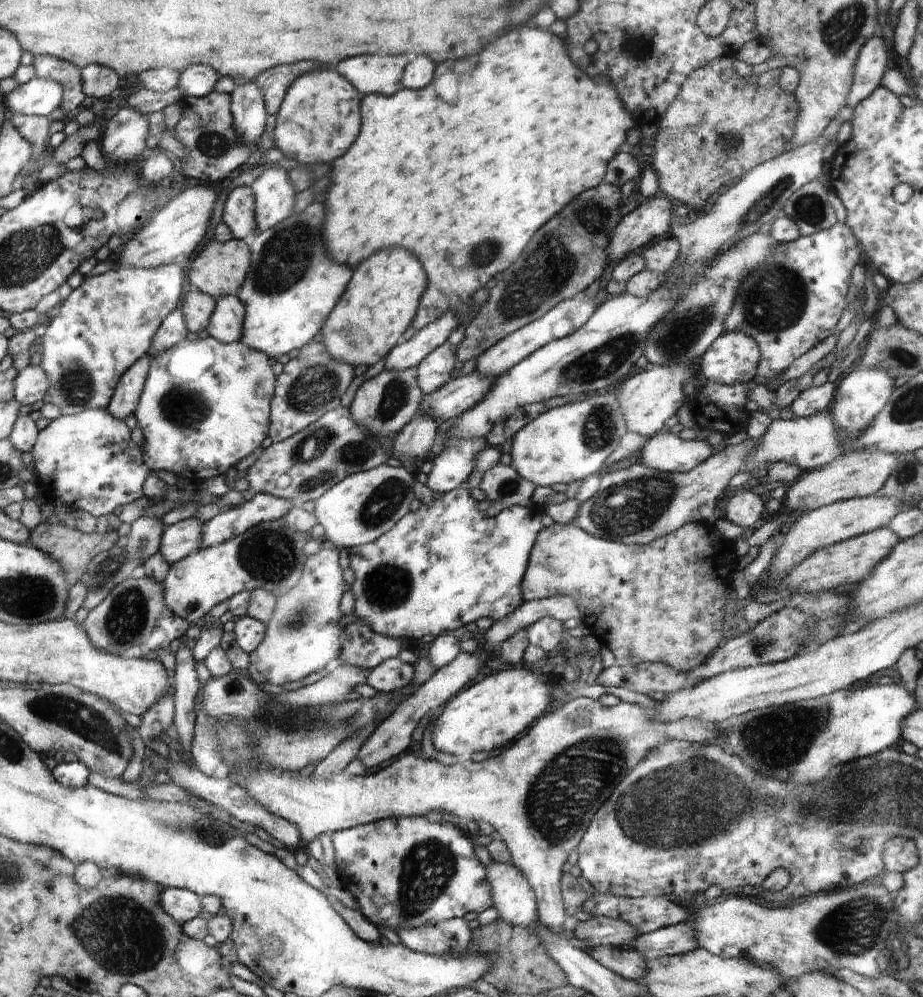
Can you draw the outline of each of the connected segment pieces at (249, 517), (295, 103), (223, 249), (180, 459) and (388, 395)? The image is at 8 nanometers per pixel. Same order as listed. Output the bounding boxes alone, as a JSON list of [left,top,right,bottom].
[[201,492,293,548],[274,66,363,165],[186,239,252,302],[133,335,276,487],[349,368,424,438]]

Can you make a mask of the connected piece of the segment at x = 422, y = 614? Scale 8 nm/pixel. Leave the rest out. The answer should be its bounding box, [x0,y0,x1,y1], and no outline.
[348,469,542,639]

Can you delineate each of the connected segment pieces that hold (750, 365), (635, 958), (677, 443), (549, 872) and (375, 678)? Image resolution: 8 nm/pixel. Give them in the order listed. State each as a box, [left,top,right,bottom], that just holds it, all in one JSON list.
[[700,332,759,384],[569,935,648,980],[641,429,714,473],[210,697,720,935],[366,658,415,693]]

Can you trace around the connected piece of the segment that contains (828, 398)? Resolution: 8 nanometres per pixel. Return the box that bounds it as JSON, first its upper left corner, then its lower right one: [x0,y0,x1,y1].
[791,382,836,418]

